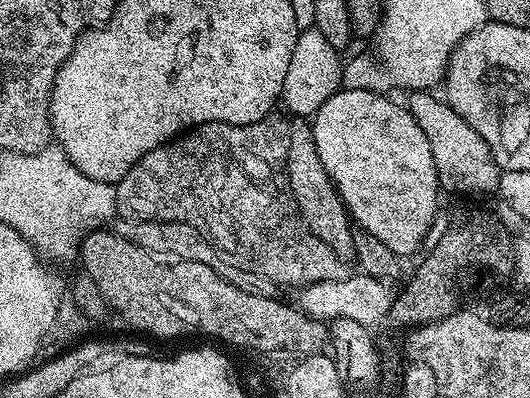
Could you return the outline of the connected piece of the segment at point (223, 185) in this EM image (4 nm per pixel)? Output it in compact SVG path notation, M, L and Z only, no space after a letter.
M279 112L269 113L253 124L200 122L198 126L172 138L170 142L164 142L163 145L153 148L145 156L141 156L141 160L137 160L137 164L133 164L133 168L129 168L126 176L115 186L116 211L120 215L123 214L123 216L130 216L132 219L145 222L188 222L190 226L200 230L204 238L235 265L249 272L257 272L262 278L267 278L280 287L300 288L321 281L343 281L349 275L348 263L340 254L333 252L333 248L329 248L329 244L325 244L325 240L321 240L317 236L313 236L313 232L309 232L305 220L299 215L295 198L287 183L287 153L289 152L290 131L290 121L286 117L283 119Z

